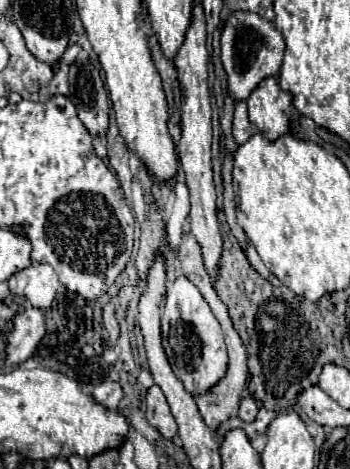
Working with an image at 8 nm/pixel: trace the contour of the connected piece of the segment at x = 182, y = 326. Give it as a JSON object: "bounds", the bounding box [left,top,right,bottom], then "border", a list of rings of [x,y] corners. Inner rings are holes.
{"bounds":[162,275,228,395],"border":[[[184,275],[176,277],[166,293],[166,305],[162,311],[162,345],[170,365],[174,367],[174,373],[182,379],[186,391],[192,395],[202,395],[202,391],[218,383],[218,379],[222,379],[222,371],[226,371],[228,355],[222,327],[200,295],[198,287]]]}

